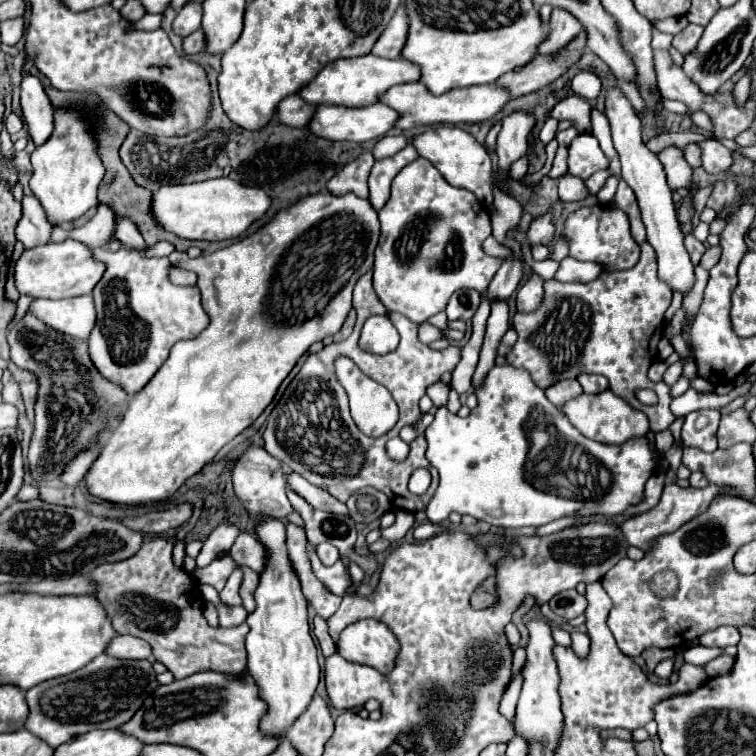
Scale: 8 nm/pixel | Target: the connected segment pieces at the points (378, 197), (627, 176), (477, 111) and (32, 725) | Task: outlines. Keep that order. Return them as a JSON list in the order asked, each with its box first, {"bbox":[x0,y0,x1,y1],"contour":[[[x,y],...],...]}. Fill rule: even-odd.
[{"bbox":[369,144,419,210],"contour":[[[409,144],[401,152],[397,152],[395,156],[375,162],[371,176],[369,176],[369,192],[371,192],[369,202],[375,210],[381,210],[385,206],[385,202],[389,200],[391,182],[399,174],[399,170],[403,170],[407,164],[411,164],[417,158],[419,158],[417,150]]]},{"bbox":[605,88,695,294],"contour":[[[613,88],[605,94],[605,116],[611,124],[613,146],[619,154],[619,162],[621,162],[621,176],[633,188],[633,192],[637,196],[643,224],[647,226],[647,234],[649,234],[647,242],[657,252],[659,278],[665,280],[671,286],[671,290],[681,290],[683,294],[687,294],[687,290],[693,286],[693,280],[695,280],[693,264],[683,246],[683,234],[679,230],[675,204],[671,200],[671,188],[667,186],[663,166],[661,166],[657,154],[653,154],[641,138],[641,118],[637,116],[635,108],[631,106],[631,102],[625,98],[625,94],[619,88]]]},{"bbox":[381,82,511,130],"contour":[[[409,82],[409,84],[399,84],[389,88],[383,96],[381,102],[387,106],[395,108],[401,114],[401,120],[397,128],[407,130],[407,128],[417,128],[417,126],[431,126],[431,124],[477,124],[495,118],[505,104],[511,100],[511,94],[507,88],[501,88],[497,84],[487,84],[487,86],[477,86],[477,88],[459,88],[459,92],[447,92],[447,96],[435,96],[427,90],[425,84],[421,82]]]},{"bbox":[25,654,157,748],"contour":[[[101,654],[69,676],[53,678],[27,690],[25,696],[31,712],[25,730],[51,744],[51,748],[57,748],[75,736],[91,732],[91,728],[119,728],[133,718],[157,686],[157,674],[149,660],[119,660]]]}]

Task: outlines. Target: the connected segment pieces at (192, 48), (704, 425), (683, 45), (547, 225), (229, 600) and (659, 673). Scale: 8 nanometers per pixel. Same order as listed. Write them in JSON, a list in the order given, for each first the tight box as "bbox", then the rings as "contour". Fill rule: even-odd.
[{"bbox":[183,30,207,54],"contour":[[[197,30],[191,36],[183,38],[183,50],[185,50],[185,54],[199,54],[199,52],[205,50],[205,46],[207,46],[207,42],[205,42],[203,30]]]},{"bbox":[681,410,721,452],"contour":[[[697,410],[687,414],[681,431],[683,444],[705,452],[714,452],[718,448],[719,420],[721,420],[721,414],[717,410]]]},{"bbox":[673,24,703,54],"contour":[[[687,24],[685,30],[681,30],[679,34],[675,34],[673,46],[675,46],[681,54],[685,54],[685,52],[689,52],[691,48],[695,48],[697,40],[701,38],[701,34],[703,34],[703,26],[699,26],[699,24]]]},{"bbox":[526,209,555,245],"contour":[[[550,209],[532,220],[526,232],[532,245],[547,245],[553,239],[555,226],[551,220],[552,212]]]},{"bbox":[219,568,241,606],"contour":[[[239,568],[229,576],[225,588],[219,592],[219,600],[225,604],[225,606],[241,606],[241,600],[239,600],[239,586],[241,586],[241,576],[239,576]]]},{"bbox":[655,658,675,680],"contour":[[[667,658],[667,660],[659,662],[657,668],[655,668],[655,676],[661,678],[661,680],[667,680],[673,672],[673,666],[675,666],[675,658]]]}]

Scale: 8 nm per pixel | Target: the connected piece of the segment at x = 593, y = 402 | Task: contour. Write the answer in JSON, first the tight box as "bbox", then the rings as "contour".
{"bbox":[563,390,649,444],"contour":[[[611,390],[599,394],[581,394],[575,400],[563,404],[563,414],[571,420],[571,424],[587,438],[603,442],[603,444],[623,444],[629,436],[645,436],[649,432],[649,420],[641,410],[631,408],[623,398],[615,396]]]}

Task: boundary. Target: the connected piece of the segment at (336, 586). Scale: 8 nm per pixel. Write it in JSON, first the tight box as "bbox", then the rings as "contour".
{"bbox":[307,543,351,596],"contour":[[[307,543],[307,554],[311,558],[311,566],[313,566],[313,572],[315,576],[337,596],[343,596],[345,590],[351,586],[351,578],[343,566],[343,562],[339,560],[337,564],[333,564],[333,568],[329,566],[323,566],[321,560],[316,555],[315,548],[311,544]]]}

